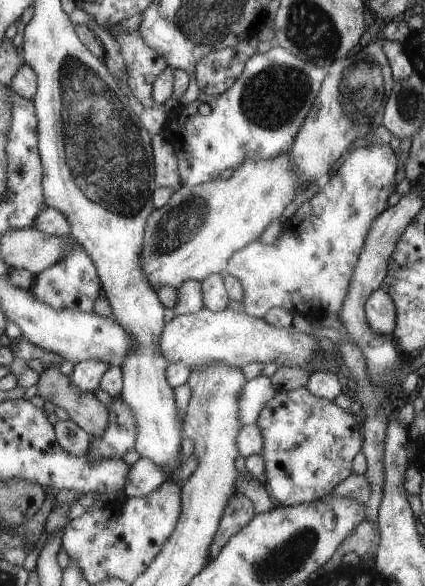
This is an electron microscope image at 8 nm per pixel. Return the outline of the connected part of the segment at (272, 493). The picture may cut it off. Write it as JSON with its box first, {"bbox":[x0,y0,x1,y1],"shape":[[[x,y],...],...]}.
{"bbox":[256,386,361,506],"shape":[[[303,386],[294,390],[279,390],[264,405],[256,423],[261,430],[264,444],[262,455],[265,471],[262,481],[272,504],[292,506],[328,497],[340,481],[351,473],[351,459],[361,449],[359,425],[349,413],[339,409],[332,401],[315,397]]]}

